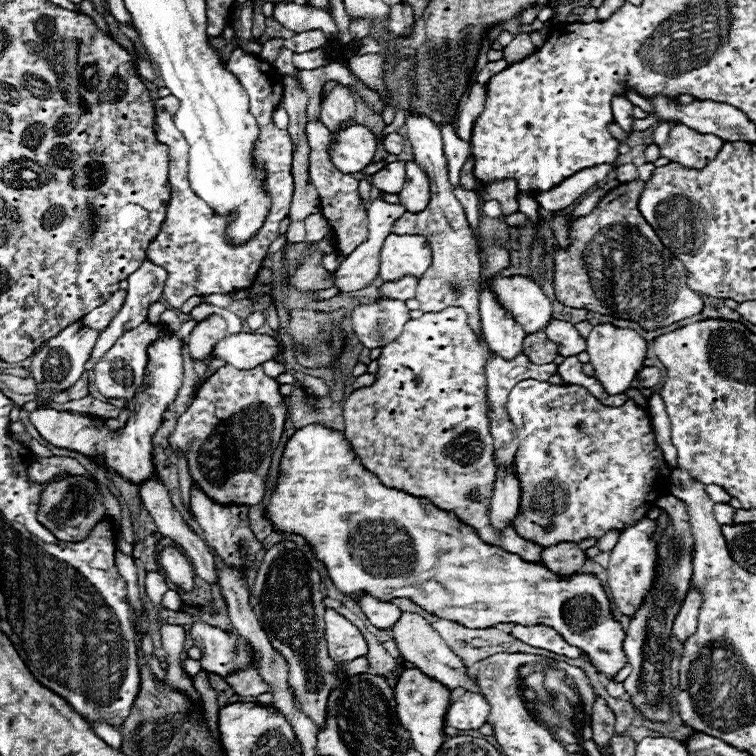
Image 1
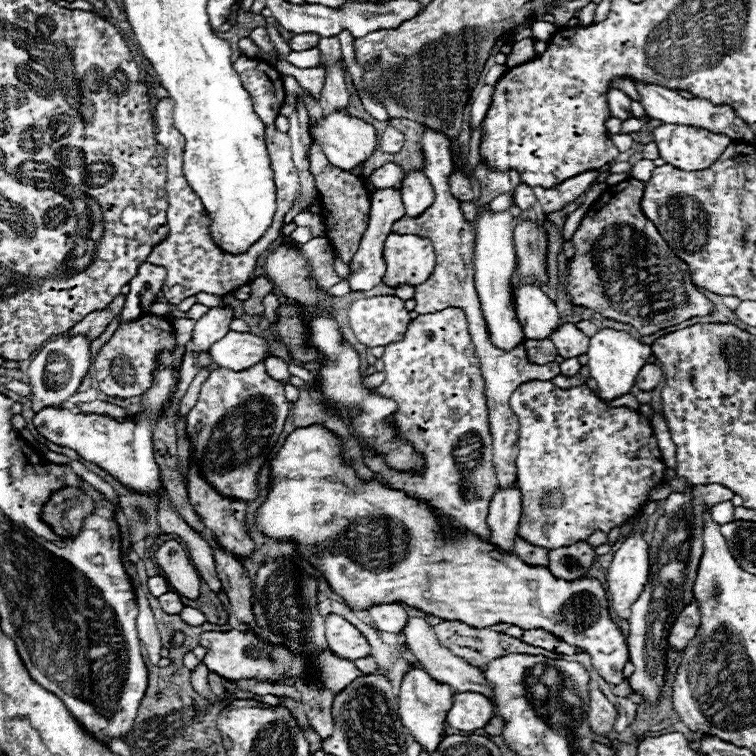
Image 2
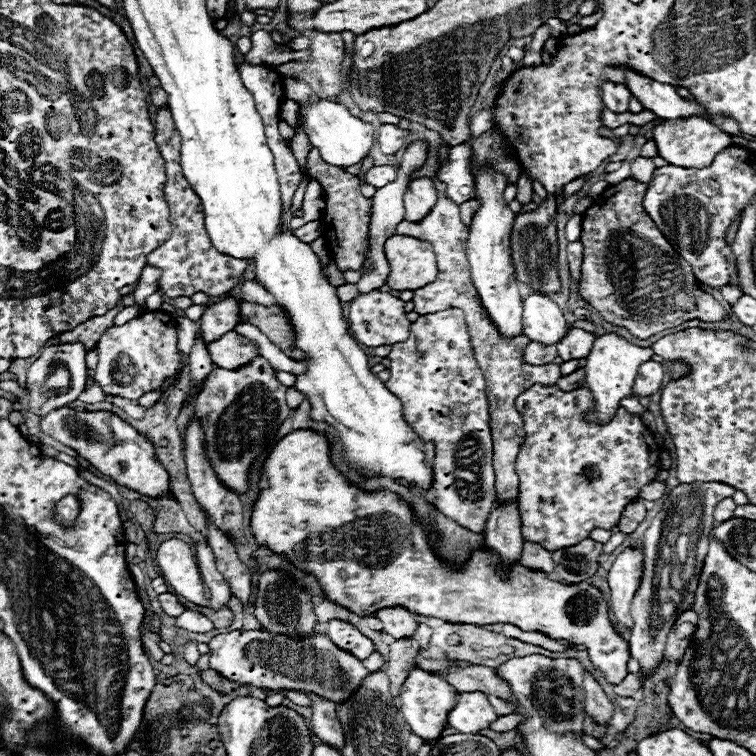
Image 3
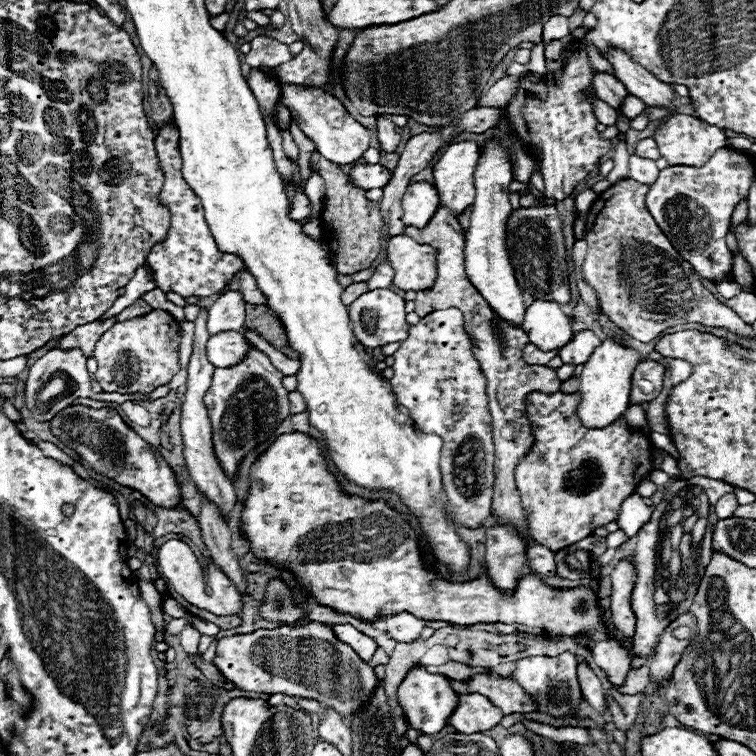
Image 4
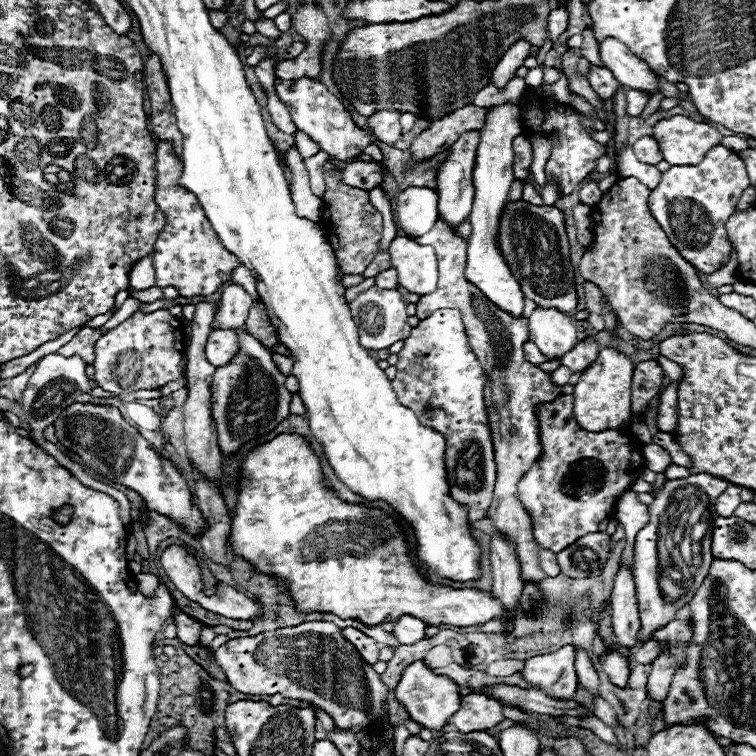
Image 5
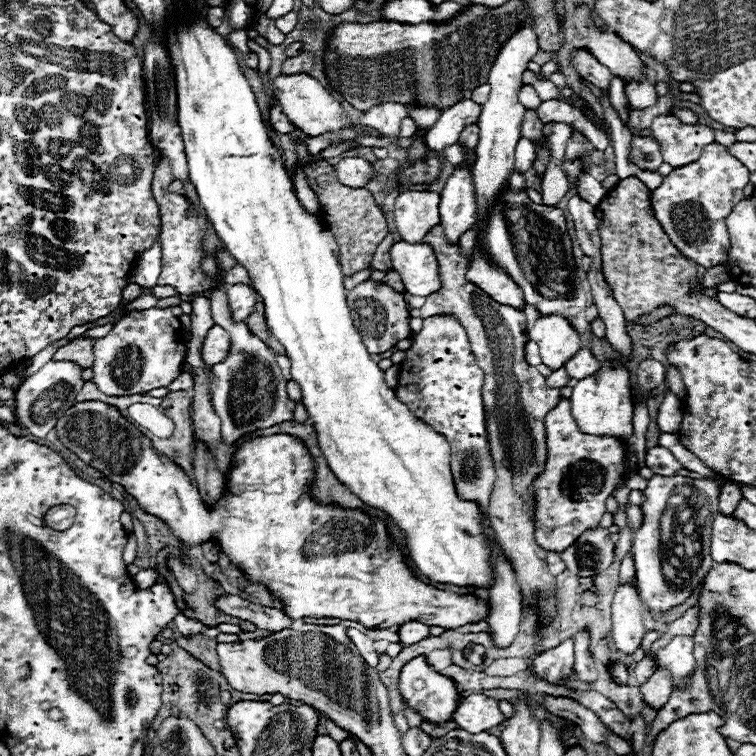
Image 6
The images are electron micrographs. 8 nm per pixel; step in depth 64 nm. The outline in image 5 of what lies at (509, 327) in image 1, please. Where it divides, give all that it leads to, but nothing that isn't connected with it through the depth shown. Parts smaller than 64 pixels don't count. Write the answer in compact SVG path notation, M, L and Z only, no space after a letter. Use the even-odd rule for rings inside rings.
M504 104L490 108L490 114L486 116L486 124L480 130L480 146L478 146L478 156L476 156L476 166L472 172L476 196L474 196L474 206L470 212L470 224L472 224L472 234L468 238L468 248L466 248L466 278L480 288L480 292L500 310L512 314L514 318L522 316L524 312L524 292L520 290L520 284L512 276L500 248L498 248L498 224L500 216L504 212L504 206L508 204L508 192L510 184L514 180L512 174L512 162L514 162L514 150L512 150L512 140L522 132L520 128L520 108L516 104Z

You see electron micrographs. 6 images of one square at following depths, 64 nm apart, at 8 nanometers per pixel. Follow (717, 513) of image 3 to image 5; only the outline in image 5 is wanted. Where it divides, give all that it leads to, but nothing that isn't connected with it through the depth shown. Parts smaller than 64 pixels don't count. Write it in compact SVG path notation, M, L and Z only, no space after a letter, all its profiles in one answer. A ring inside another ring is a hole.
M728 484L728 492L724 492L724 496L720 496L720 500L716 500L716 514L722 518L728 518L734 514L734 510L740 504L740 490L736 488L736 484Z

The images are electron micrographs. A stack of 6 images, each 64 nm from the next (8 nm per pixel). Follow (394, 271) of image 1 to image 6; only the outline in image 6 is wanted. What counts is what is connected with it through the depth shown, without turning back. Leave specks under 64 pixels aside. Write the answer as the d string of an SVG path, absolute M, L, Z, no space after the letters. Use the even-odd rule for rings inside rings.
M394 242L390 248L392 268L400 274L404 288L416 296L428 296L440 290L438 260L428 244Z

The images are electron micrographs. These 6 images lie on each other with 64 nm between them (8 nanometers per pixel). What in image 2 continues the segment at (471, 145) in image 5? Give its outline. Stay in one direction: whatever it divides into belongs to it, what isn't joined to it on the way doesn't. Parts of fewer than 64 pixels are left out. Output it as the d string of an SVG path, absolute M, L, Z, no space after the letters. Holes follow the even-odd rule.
M462 170L450 174L450 192L452 192L452 196L456 196L456 200L460 200L460 202L472 202L472 200L474 200L472 182L470 182L470 178L466 178L466 176L462 174Z

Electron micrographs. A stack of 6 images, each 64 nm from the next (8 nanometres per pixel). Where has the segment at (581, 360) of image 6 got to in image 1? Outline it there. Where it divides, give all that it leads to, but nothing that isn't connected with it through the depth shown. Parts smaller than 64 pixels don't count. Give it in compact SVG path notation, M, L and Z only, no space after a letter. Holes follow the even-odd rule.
M552 318L552 320L548 322L548 326L544 328L544 332L548 334L548 338L550 338L554 344L558 344L558 354L562 354L564 358L566 358L566 356L574 356L574 354L586 350L586 340L580 338L578 330L576 330L574 324L570 324L570 322Z

